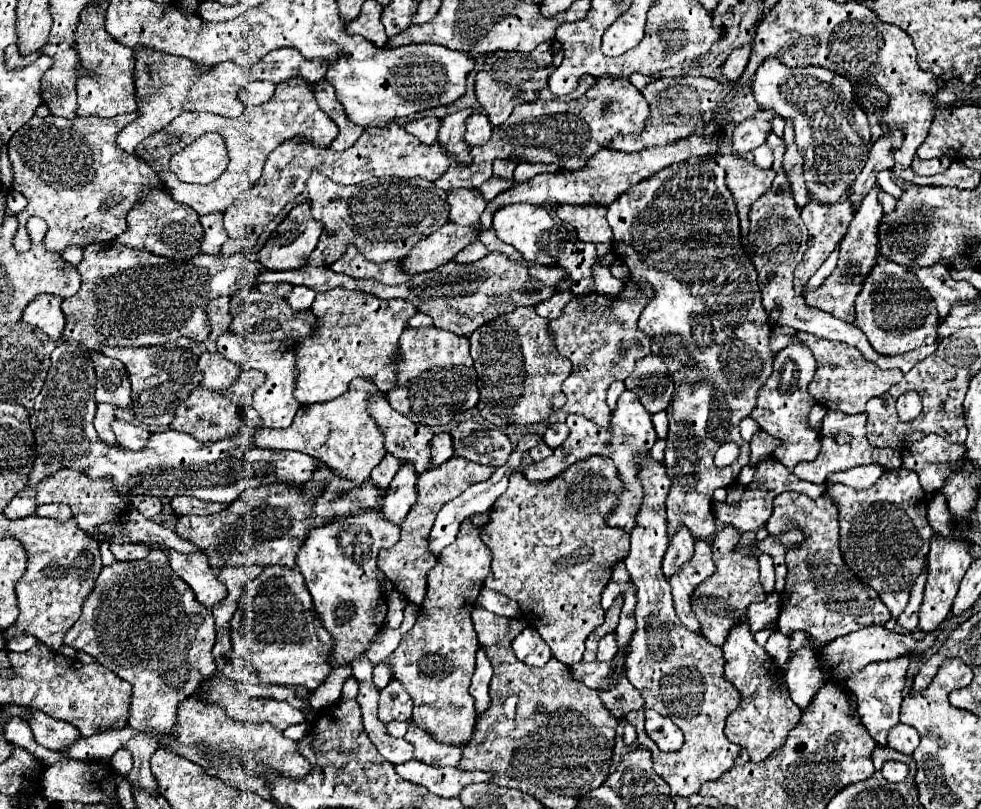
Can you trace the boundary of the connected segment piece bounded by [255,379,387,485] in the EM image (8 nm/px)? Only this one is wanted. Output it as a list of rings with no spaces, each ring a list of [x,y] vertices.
[[[353,379],[349,389],[341,397],[325,401],[325,403],[317,403],[317,405],[299,407],[289,429],[259,429],[255,435],[255,443],[263,449],[289,449],[289,451],[305,453],[321,463],[327,463],[335,473],[341,473],[345,479],[353,481],[355,485],[363,485],[369,479],[371,469],[377,467],[381,463],[381,457],[387,453],[383,449],[381,433],[377,433],[377,425],[373,425],[373,417],[369,417],[367,413],[365,397],[369,397],[369,393],[377,393],[377,387],[371,381]]]

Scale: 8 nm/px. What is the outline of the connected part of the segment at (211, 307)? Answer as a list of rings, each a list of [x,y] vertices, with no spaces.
[[[217,297],[213,301],[209,301],[209,305],[205,307],[205,313],[211,321],[211,335],[209,341],[203,341],[203,345],[195,345],[195,341],[189,341],[187,337],[177,339],[177,343],[181,347],[191,349],[195,355],[203,355],[205,351],[215,353],[217,351],[217,339],[219,335],[223,335],[229,329],[231,323],[231,315],[229,315],[229,297]]]

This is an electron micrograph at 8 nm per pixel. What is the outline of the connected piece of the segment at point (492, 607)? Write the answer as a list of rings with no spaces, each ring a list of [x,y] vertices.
[[[483,589],[479,593],[479,599],[477,599],[477,605],[485,607],[487,611],[493,611],[497,615],[509,615],[509,617],[517,617],[519,609],[517,609],[517,603],[503,597],[501,593],[493,593],[493,591],[487,591]]]

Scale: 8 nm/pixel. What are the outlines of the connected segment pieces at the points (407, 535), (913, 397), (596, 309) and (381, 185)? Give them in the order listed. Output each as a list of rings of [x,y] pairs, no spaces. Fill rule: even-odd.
[[[451,457],[445,465],[433,467],[433,469],[429,469],[417,477],[417,503],[411,507],[411,511],[407,513],[407,517],[401,525],[401,537],[393,547],[381,549],[379,561],[377,561],[379,569],[395,585],[395,589],[399,589],[405,595],[407,601],[421,605],[421,601],[427,593],[427,571],[437,561],[437,557],[429,555],[429,551],[427,551],[427,539],[429,539],[435,515],[439,513],[439,509],[445,503],[459,497],[467,487],[477,483],[477,479],[489,479],[493,471],[495,471],[493,467],[477,465],[477,463],[465,461],[461,457]]]
[[[917,393],[901,395],[897,401],[897,413],[901,421],[911,421],[921,413],[921,397],[917,397]]]
[[[643,287],[633,301],[605,297],[599,293],[573,295],[573,301],[567,305],[565,313],[557,321],[551,321],[549,327],[559,353],[573,363],[571,375],[563,381],[563,393],[567,397],[567,403],[563,405],[565,413],[583,415],[597,425],[609,425],[611,409],[607,407],[605,401],[609,383],[615,379],[625,379],[633,371],[635,361],[641,359],[645,353],[651,353],[649,339],[641,335],[641,331],[637,331],[635,321],[641,309],[645,309],[645,301],[649,297],[651,297],[649,287]],[[621,347],[627,349],[625,357],[619,353]],[[615,365],[619,365],[621,369],[613,373]]]
[[[311,173],[307,191],[311,215],[323,223],[323,235],[313,257],[309,257],[309,265],[329,267],[345,255],[349,245],[357,247],[373,263],[403,259],[415,243],[437,231],[439,225],[445,225],[449,213],[449,203],[445,201],[447,193],[435,189],[431,181],[421,177],[407,181],[401,177],[379,177],[363,181],[361,185],[343,187],[329,181],[323,173]]]

